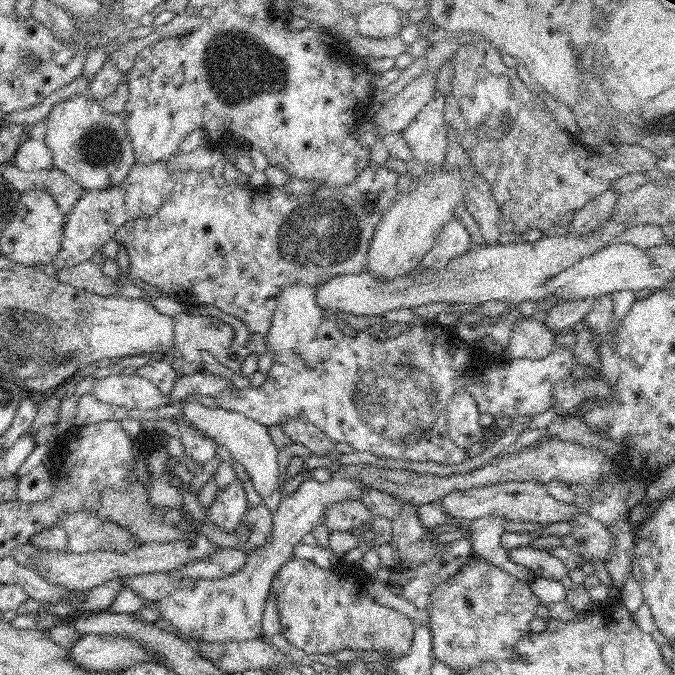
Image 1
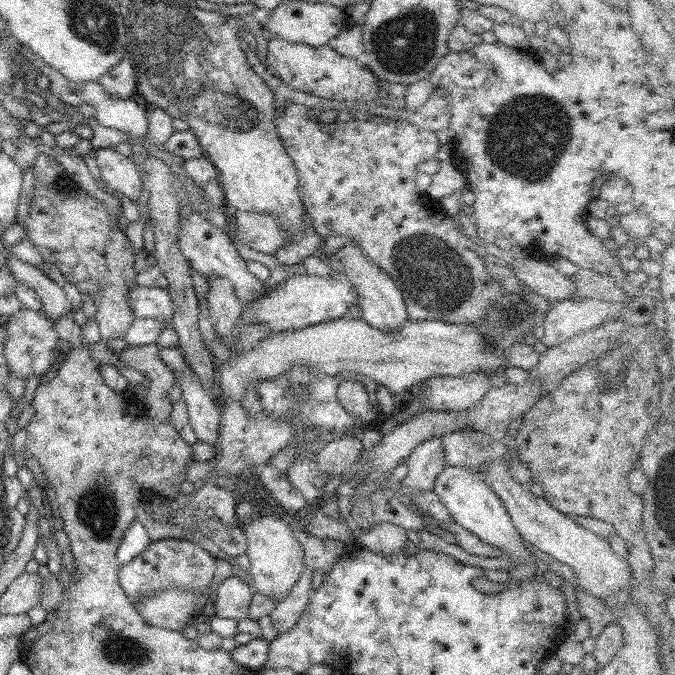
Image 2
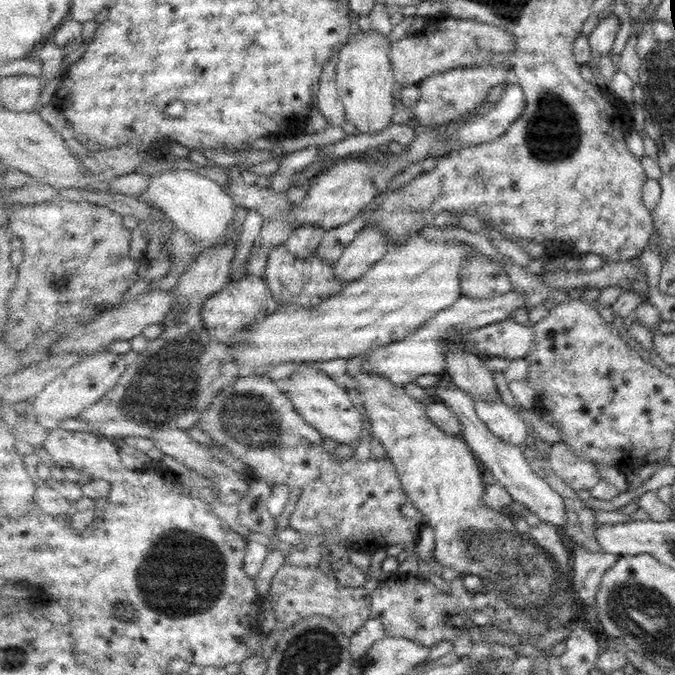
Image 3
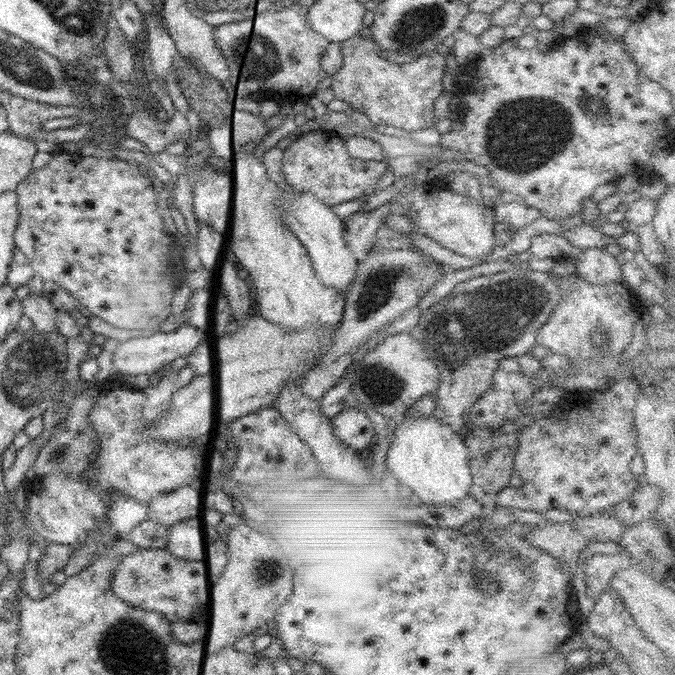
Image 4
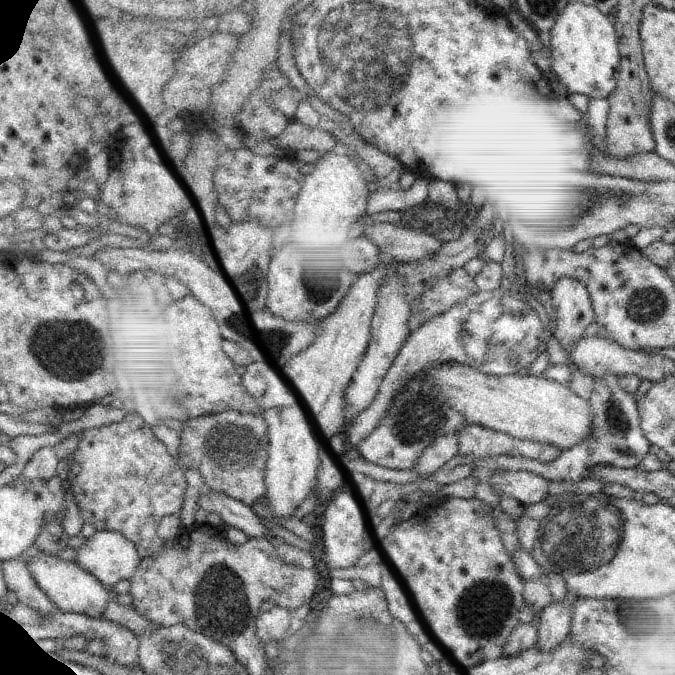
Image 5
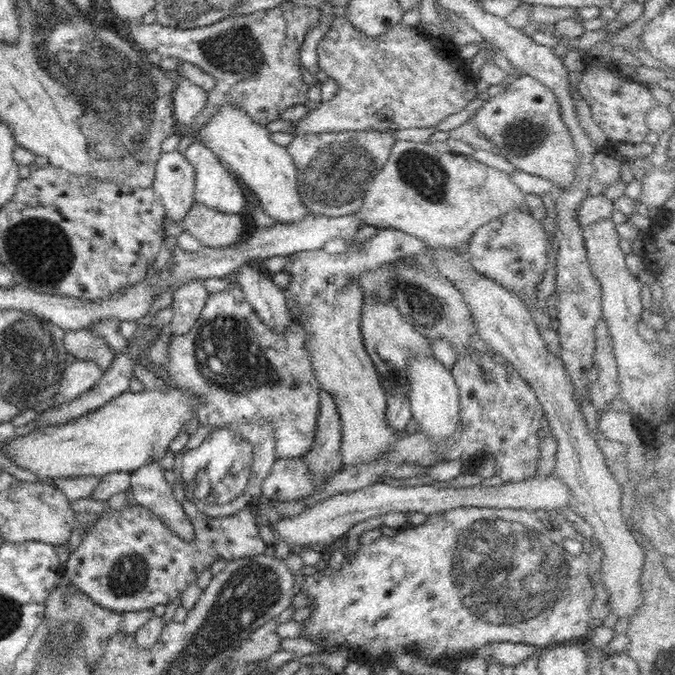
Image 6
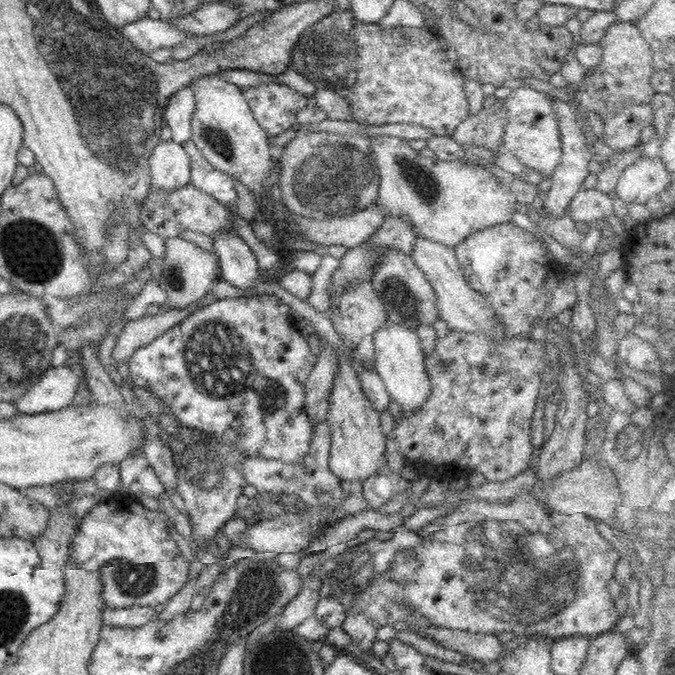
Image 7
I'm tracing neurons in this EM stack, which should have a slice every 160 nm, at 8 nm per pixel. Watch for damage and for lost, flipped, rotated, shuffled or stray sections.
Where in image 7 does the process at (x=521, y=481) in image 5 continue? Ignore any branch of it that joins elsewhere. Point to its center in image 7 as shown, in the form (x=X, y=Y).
(x=57, y=391)

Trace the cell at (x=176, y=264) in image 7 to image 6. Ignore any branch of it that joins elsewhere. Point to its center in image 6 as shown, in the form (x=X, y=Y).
(x=189, y=301)

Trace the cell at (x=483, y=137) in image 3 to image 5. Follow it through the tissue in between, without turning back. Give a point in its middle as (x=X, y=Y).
(x=616, y=437)

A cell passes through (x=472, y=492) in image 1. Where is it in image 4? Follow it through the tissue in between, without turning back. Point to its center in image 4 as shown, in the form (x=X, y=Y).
(x=257, y=580)

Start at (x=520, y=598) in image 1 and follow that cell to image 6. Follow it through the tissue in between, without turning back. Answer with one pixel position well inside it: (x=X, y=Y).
(x=149, y=485)

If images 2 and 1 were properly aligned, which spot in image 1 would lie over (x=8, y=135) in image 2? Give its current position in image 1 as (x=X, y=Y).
(x=10, y=528)

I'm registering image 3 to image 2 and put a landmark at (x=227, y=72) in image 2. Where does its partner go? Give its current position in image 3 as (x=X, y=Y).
(x=482, y=584)

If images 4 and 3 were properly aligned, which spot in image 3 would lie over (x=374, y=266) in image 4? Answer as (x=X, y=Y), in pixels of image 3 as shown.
(x=300, y=417)

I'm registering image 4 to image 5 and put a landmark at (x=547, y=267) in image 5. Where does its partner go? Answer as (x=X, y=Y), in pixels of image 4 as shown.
(x=216, y=539)

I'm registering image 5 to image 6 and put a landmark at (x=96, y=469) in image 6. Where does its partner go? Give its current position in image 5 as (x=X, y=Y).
(x=600, y=409)

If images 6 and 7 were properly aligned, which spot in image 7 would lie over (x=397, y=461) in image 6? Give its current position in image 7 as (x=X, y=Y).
(x=377, y=459)

